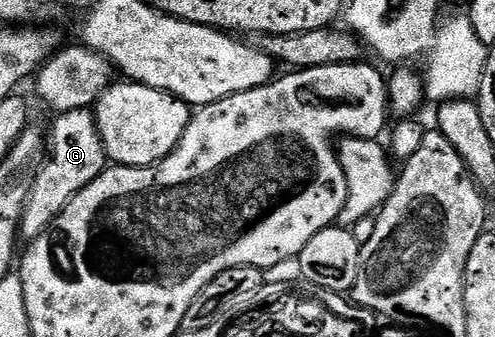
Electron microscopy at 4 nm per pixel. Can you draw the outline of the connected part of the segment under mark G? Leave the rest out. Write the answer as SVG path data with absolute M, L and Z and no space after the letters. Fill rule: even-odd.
M91 109L61 113L54 120L51 133L49 132L49 152L36 171L31 181L31 190L23 204L21 233L27 239L41 236L55 222L57 215L61 215L73 195L89 187L89 183L93 183L93 179L97 179L97 175L101 175L109 165L109 158L103 150L99 128L95 123L95 114Z

